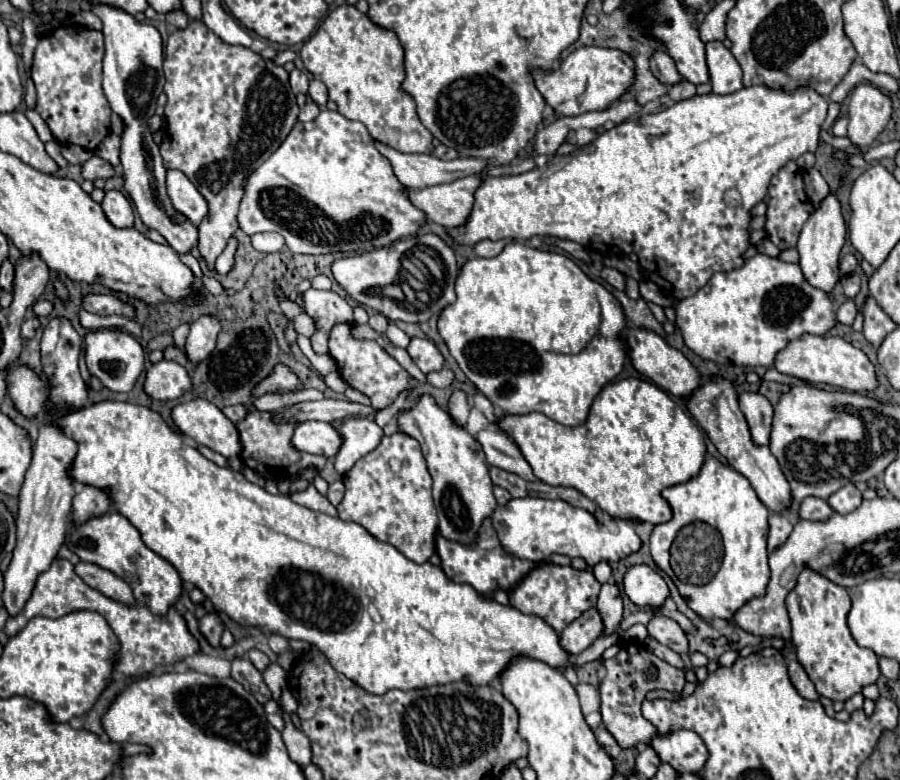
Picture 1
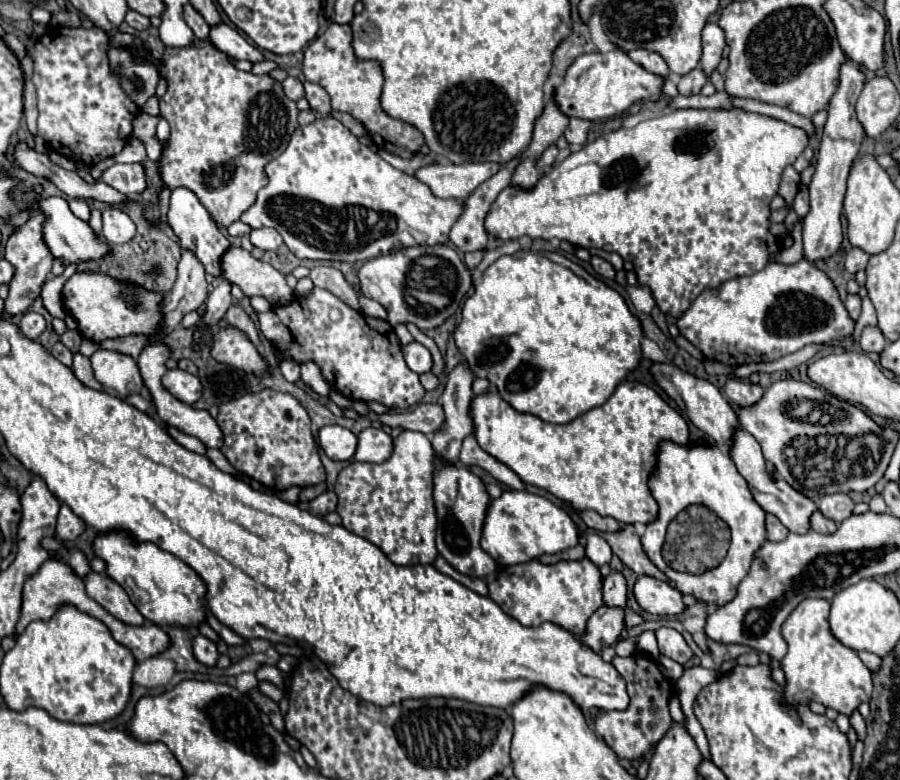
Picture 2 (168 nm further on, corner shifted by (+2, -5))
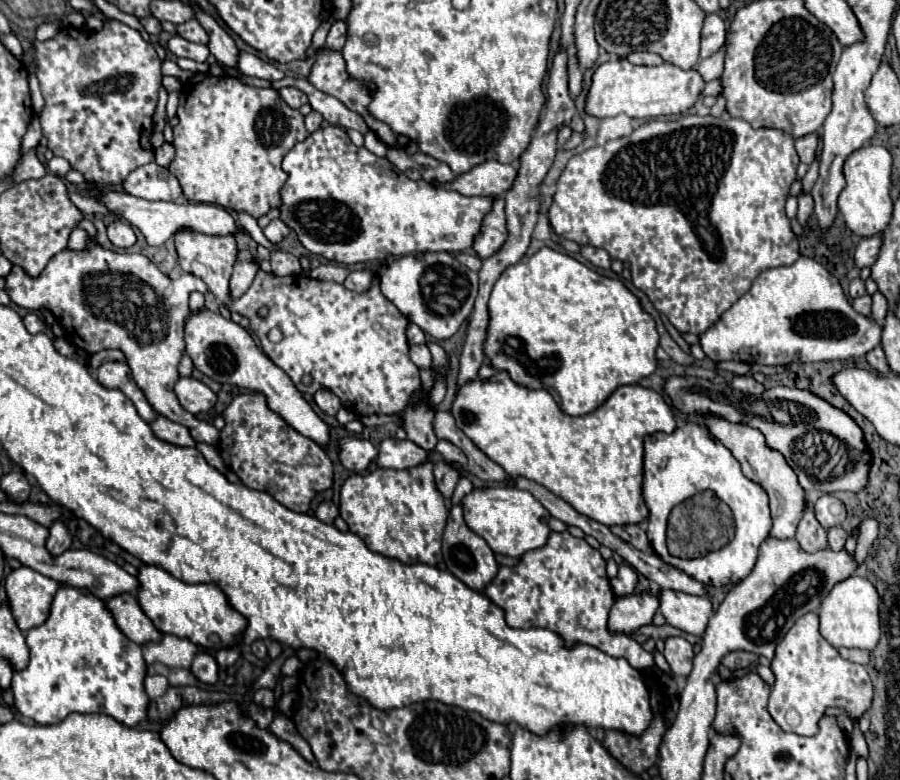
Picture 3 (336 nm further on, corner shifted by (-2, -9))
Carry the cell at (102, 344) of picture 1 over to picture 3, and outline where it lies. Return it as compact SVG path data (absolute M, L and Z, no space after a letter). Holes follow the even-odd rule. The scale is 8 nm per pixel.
M113 361L113 363L103 363L103 365L97 369L97 381L99 381L103 387L107 387L107 389L119 389L119 391L123 391L123 393L133 401L133 405L137 407L139 415L141 415L147 423L155 421L157 413L155 413L155 409L149 405L149 401L147 401L147 397L143 395L143 391L141 391L141 389L137 387L137 383L133 381L127 363L117 363L117 361Z

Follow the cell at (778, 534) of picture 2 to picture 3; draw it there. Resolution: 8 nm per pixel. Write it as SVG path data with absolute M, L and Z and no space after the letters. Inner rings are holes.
M707 417L705 423L707 423L711 435L717 437L727 449L733 451L743 473L767 491L769 503L771 503L771 515L773 515L771 537L777 537L777 539L795 537L795 529L797 529L801 515L805 511L807 497L805 497L803 487L797 483L795 471L789 467L789 463L785 463L785 457L779 451L773 451L771 447L767 447L765 437L757 429L751 429L751 427L739 425L739 423L729 423L729 421L719 419L719 417Z

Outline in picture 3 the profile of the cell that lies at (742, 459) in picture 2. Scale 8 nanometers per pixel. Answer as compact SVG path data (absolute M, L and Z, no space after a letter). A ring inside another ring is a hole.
M807 503L807 509L805 509L805 515L797 527L795 539L799 541L801 549L813 553L813 551L821 551L827 547L827 531L817 523L813 509L809 505L811 503Z

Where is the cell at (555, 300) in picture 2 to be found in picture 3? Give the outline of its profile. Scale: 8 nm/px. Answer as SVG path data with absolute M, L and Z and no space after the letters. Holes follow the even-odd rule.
M549 247L539 249L535 255L531 255L529 259L523 259L515 265L511 265L509 269L505 269L505 273L499 277L499 281L495 283L493 291L491 291L491 299L489 299L489 327L487 327L487 341L485 341L485 355L491 361L491 365L499 371L509 371L511 379L523 387L529 389L547 389L557 405L567 413L567 415L587 415L591 411L595 411L617 387L621 385L635 385L637 381L641 381L643 377L649 377L655 367L657 367L657 357L655 351L659 347L659 333L655 329L655 319L643 311L639 299L619 281L619 279L611 279L605 275L599 275L597 271L589 269L587 265L579 263L577 259L561 253L561 251L553 251Z

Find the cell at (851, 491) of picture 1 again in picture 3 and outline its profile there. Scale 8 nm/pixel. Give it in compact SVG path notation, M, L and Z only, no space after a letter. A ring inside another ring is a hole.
M833 495L819 497L817 503L813 505L813 513L817 515L817 521L821 523L823 529L839 527L845 521L845 517L847 517L845 505L837 497L833 497Z

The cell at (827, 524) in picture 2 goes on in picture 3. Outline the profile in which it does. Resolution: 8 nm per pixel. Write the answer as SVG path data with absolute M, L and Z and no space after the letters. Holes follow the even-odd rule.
M843 527L829 529L829 547L833 551L841 551L845 547L845 541L847 541L847 533L843 531Z

